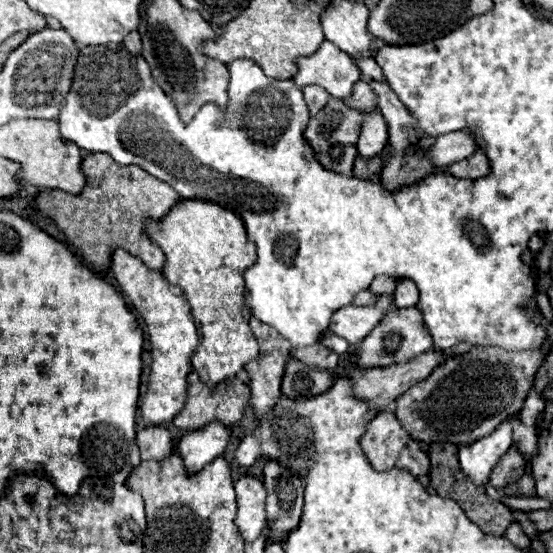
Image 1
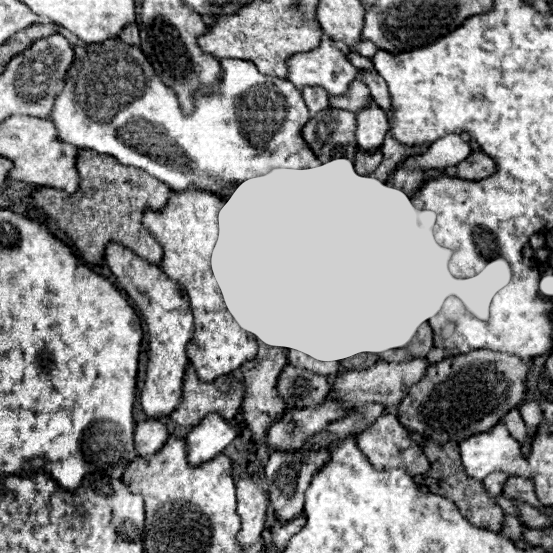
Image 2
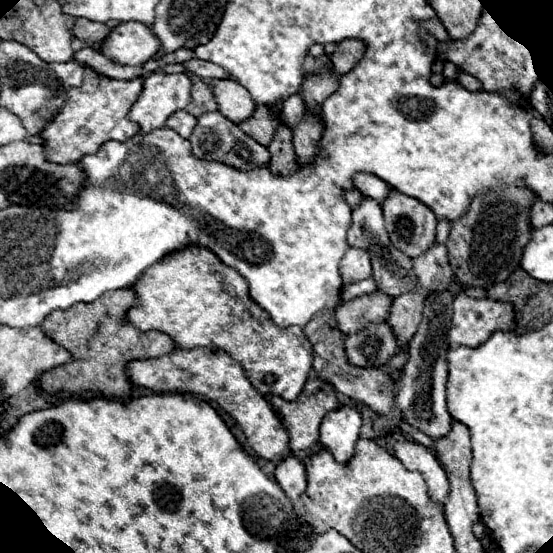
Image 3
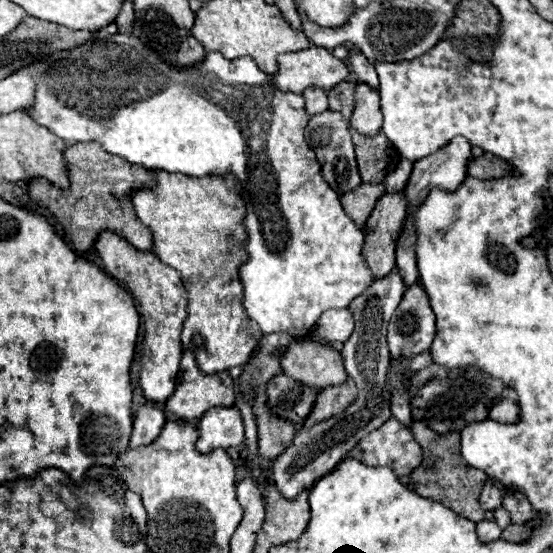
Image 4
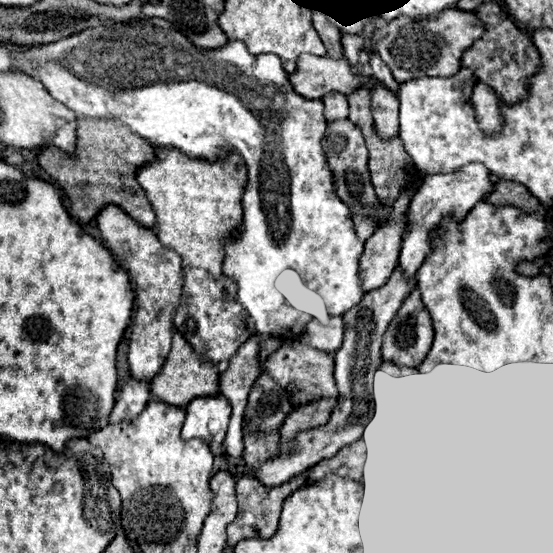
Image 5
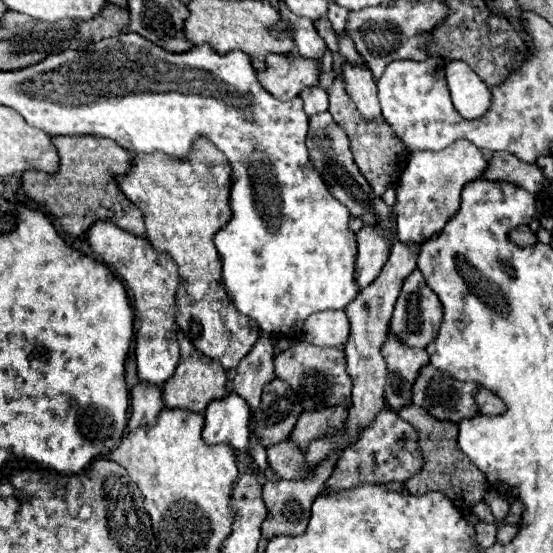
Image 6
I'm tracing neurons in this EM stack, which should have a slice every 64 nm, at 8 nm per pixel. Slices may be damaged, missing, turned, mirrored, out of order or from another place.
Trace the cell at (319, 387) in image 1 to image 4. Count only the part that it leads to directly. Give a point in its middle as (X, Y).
(291, 400)

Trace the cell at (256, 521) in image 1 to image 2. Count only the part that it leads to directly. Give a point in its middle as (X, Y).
(252, 502)

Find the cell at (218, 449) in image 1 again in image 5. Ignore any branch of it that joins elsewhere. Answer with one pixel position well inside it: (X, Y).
(207, 420)

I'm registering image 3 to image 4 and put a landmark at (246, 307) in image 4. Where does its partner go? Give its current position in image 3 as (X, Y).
(276, 320)

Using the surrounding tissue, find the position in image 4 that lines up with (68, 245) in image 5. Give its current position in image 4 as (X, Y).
(66, 270)

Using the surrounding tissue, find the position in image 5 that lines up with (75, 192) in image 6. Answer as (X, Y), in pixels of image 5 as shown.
(86, 169)

